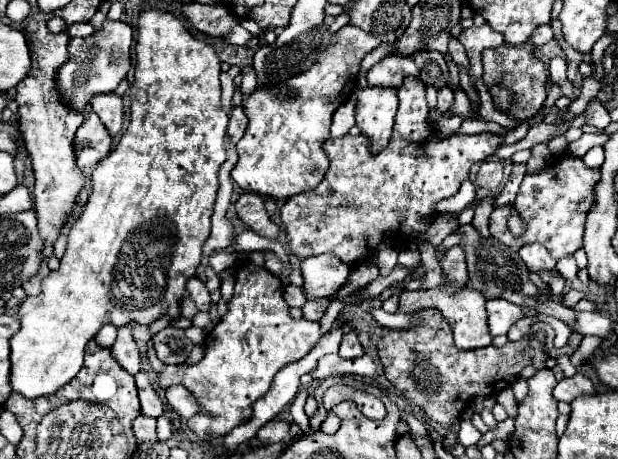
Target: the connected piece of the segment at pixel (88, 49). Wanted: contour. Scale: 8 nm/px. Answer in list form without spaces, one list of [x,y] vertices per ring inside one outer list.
[[[105,19],[103,27],[85,39],[69,41],[71,59],[57,73],[57,87],[65,99],[65,103],[77,111],[87,113],[89,101],[97,93],[111,93],[125,79],[131,69],[129,47],[133,41],[133,29],[125,21]]]

